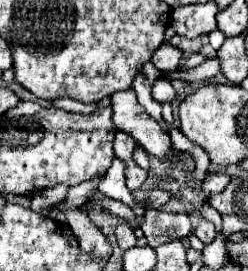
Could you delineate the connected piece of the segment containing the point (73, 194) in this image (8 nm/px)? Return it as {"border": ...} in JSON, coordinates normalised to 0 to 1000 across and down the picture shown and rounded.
{"border":[[[387,646],[387,661],[363,661],[363,668],[339,668],[339,675],[306,683],[306,690],[282,690],[258,749],[306,749],[315,764],[339,756],[355,742],[355,727],[395,697],[403,668],[411,668],[411,646]]]}

